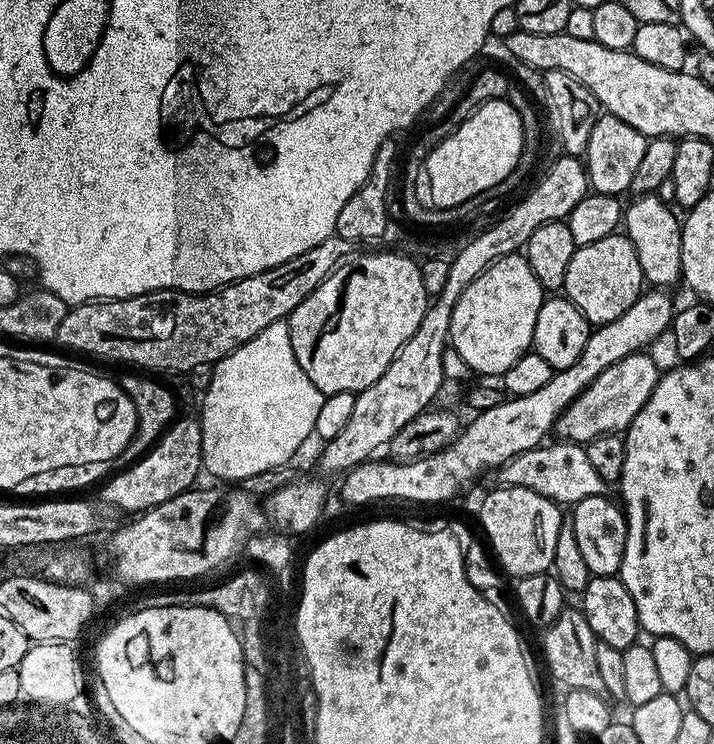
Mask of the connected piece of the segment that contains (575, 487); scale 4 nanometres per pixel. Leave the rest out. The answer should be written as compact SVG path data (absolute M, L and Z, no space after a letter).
M545 442L538 448L526 450L503 464L498 470L499 483L510 488L534 490L534 494L542 494L561 506L575 506L582 502L582 498L605 495L604 480L598 478L598 472L594 470L590 458L586 458L584 445L571 442L552 443Z

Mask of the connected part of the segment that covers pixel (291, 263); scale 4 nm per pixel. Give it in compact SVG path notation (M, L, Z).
M333 235L306 254L290 258L278 266L253 276L225 284L211 292L147 292L125 300L93 300L69 307L62 326L58 326L57 345L88 356L121 360L140 370L157 368L160 372L188 372L203 364L215 365L250 338L269 331L301 304L339 264L353 255L354 246L346 238Z

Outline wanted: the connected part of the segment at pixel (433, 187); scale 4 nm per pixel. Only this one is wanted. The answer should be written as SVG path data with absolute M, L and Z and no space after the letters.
M507 98L490 100L473 110L472 115L455 129L444 141L434 146L426 161L426 178L428 174L428 196L431 207L448 208L462 206L475 195L490 193L491 188L496 188L520 164L520 155L524 152L526 141L522 118L518 118L518 110L510 106Z

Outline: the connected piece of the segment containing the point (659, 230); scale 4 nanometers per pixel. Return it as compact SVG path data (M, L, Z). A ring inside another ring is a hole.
M654 194L637 196L625 207L622 221L623 231L630 238L634 250L638 254L638 266L642 266L642 274L649 285L660 290L671 289L671 284L680 284L682 280L682 220L671 212L665 201L659 200Z

